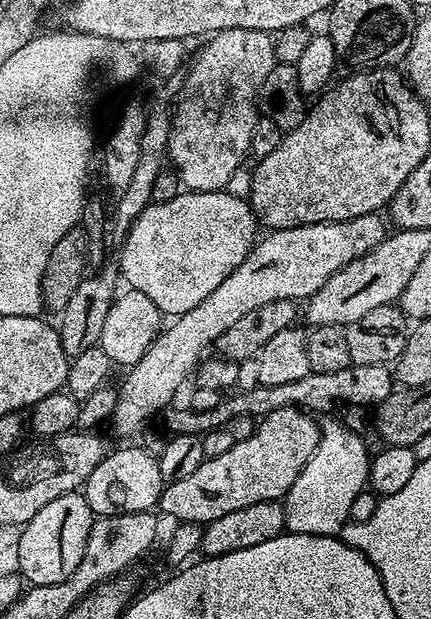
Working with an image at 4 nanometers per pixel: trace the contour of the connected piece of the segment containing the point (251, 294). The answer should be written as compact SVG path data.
M370 213L352 221L326 221L301 227L276 229L267 238L256 240L247 258L231 272L213 291L213 295L201 299L193 311L185 311L164 328L135 365L126 370L123 386L118 386L115 410L110 424L123 437L131 437L143 429L143 424L154 413L162 414L172 404L175 392L187 376L200 364L203 352L214 346L215 340L237 319L264 303L277 303L277 299L289 299L296 303L313 296L327 282L329 275L341 271L345 263L365 255L385 236L382 216Z

